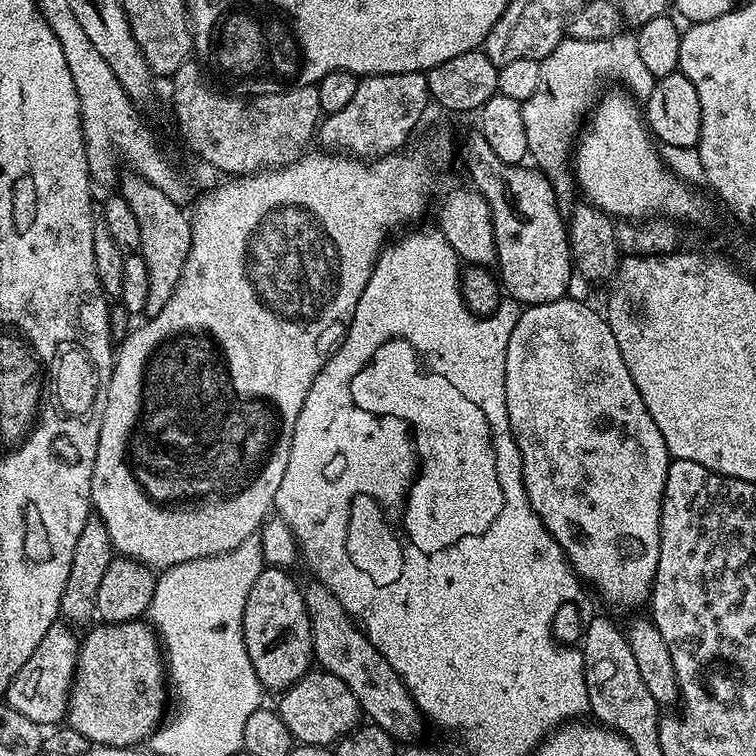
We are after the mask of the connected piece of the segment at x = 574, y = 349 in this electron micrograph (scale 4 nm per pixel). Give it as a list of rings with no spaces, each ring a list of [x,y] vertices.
[[[572,299],[527,305],[521,311],[518,322],[514,322],[504,363],[506,414],[510,418],[512,437],[520,451],[520,473],[524,479],[524,489],[536,516],[544,523],[546,530],[550,530],[558,546],[562,546],[569,564],[581,581],[588,583],[589,580],[608,604],[617,604],[620,608],[636,608],[639,604],[649,603],[652,579],[658,566],[660,507],[670,463],[668,447],[662,438],[662,430],[654,426],[654,418],[650,418],[650,410],[646,410],[646,402],[642,402],[642,394],[638,394],[638,386],[634,386],[634,378],[630,378],[630,370],[626,370],[626,362],[622,362],[622,350],[618,350],[618,342],[614,342],[614,334],[607,319],[601,313],[599,316],[590,305]]]

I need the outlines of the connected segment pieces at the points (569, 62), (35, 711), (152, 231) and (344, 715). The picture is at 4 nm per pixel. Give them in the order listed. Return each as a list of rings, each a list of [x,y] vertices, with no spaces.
[[[621,34],[598,42],[565,38],[549,56],[540,61],[538,90],[534,90],[534,94],[523,101],[522,110],[522,122],[526,122],[528,155],[537,169],[560,168],[567,160],[569,163],[574,137],[581,131],[594,107],[598,96],[596,87],[603,76],[617,76],[625,84],[621,85],[640,102],[647,101],[657,81],[657,77],[652,76],[642,63],[638,42],[632,34]]]
[[[57,622],[42,634],[42,642],[30,654],[30,662],[14,674],[8,687],[6,702],[18,714],[26,714],[30,722],[41,726],[56,726],[68,715],[68,695],[72,693],[72,680],[76,676],[76,656],[80,652],[80,640],[67,623]]]
[[[135,174],[121,175],[118,195],[128,203],[130,211],[138,222],[140,231],[140,247],[138,255],[146,258],[146,271],[150,274],[150,298],[146,298],[143,310],[145,317],[156,316],[158,310],[166,306],[178,282],[182,278],[182,270],[186,258],[190,254],[192,241],[192,221],[187,211],[180,209],[181,205],[168,197],[158,186],[146,182],[146,178]]]
[[[310,670],[296,684],[284,689],[279,697],[278,711],[293,741],[304,746],[332,746],[361,723],[359,702],[342,678],[323,670]]]

